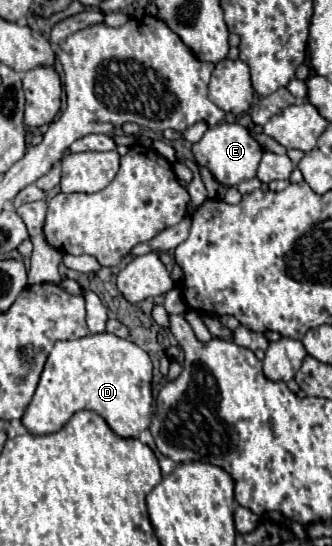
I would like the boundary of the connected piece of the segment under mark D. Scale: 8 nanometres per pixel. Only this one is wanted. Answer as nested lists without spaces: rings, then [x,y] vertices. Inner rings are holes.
[[[102,332],[56,342],[44,364],[34,398],[22,416],[22,424],[30,434],[52,434],[58,432],[74,412],[92,410],[100,414],[120,438],[138,438],[138,434],[150,426],[152,418],[150,384],[150,356],[130,340]]]

